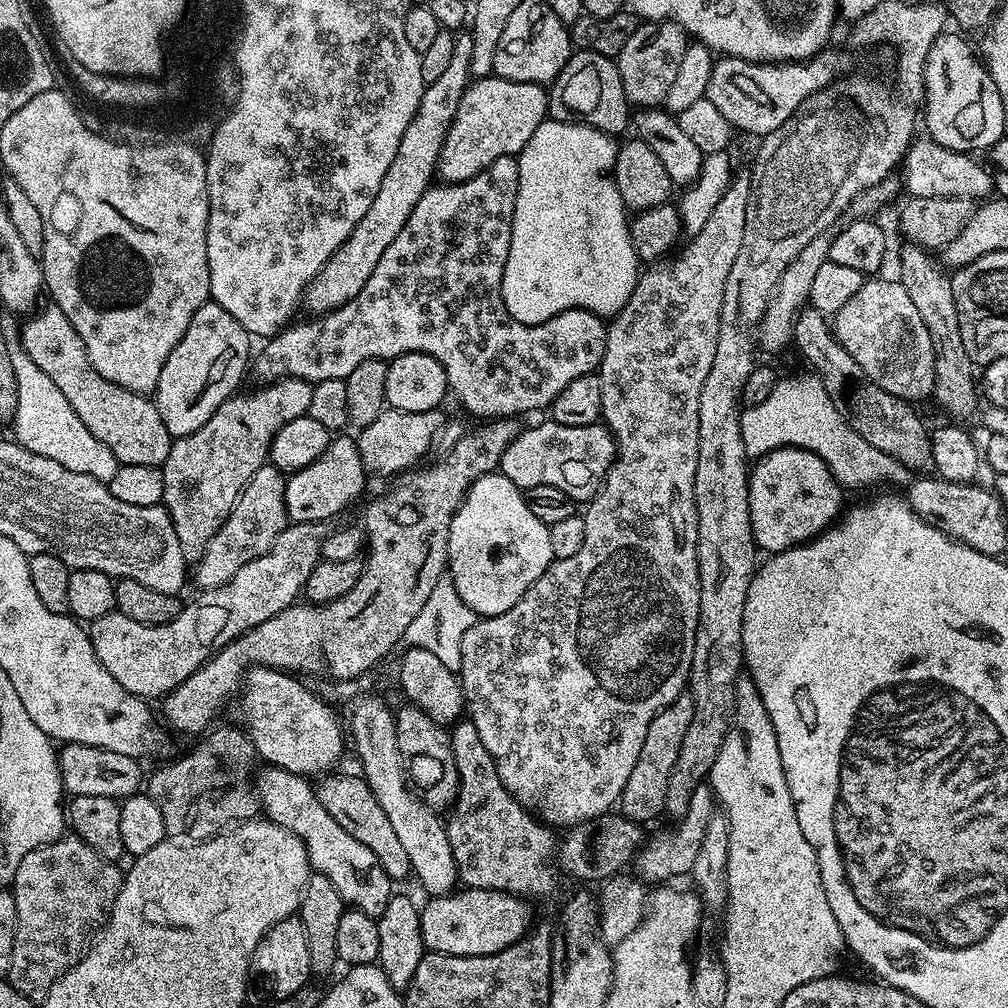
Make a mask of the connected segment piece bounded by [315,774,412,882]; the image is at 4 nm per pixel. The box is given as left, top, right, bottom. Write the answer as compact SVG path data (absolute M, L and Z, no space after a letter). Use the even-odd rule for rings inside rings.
M328 774L315 785L318 794L318 802L346 830L346 834L351 834L362 842L362 846L374 850L382 870L386 870L388 877L394 882L409 879L412 876L412 867L410 858L406 858L406 849L403 848L402 842L398 842L398 834L394 834L394 826L390 826L390 818L386 818L386 810L378 806L378 798L370 790L370 786L365 782L363 775L356 776L336 776L337 774Z

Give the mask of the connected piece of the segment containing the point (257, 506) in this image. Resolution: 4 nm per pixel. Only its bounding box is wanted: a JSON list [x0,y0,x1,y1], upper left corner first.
[193,462,289,590]

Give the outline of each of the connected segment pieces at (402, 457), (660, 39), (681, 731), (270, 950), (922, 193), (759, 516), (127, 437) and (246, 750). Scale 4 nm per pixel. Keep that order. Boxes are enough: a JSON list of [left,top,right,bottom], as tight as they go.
[[356,407,446,477],[615,20,689,109],[618,694,694,822],[248,915,312,1002],[902,138,994,202],[748,448,846,554],[18,307,174,466],[147,726,258,842]]

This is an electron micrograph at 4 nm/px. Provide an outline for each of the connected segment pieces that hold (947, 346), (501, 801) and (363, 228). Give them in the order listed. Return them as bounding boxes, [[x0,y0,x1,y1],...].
[[898,242,978,422],[446,719,558,898],[302,35,471,313]]

